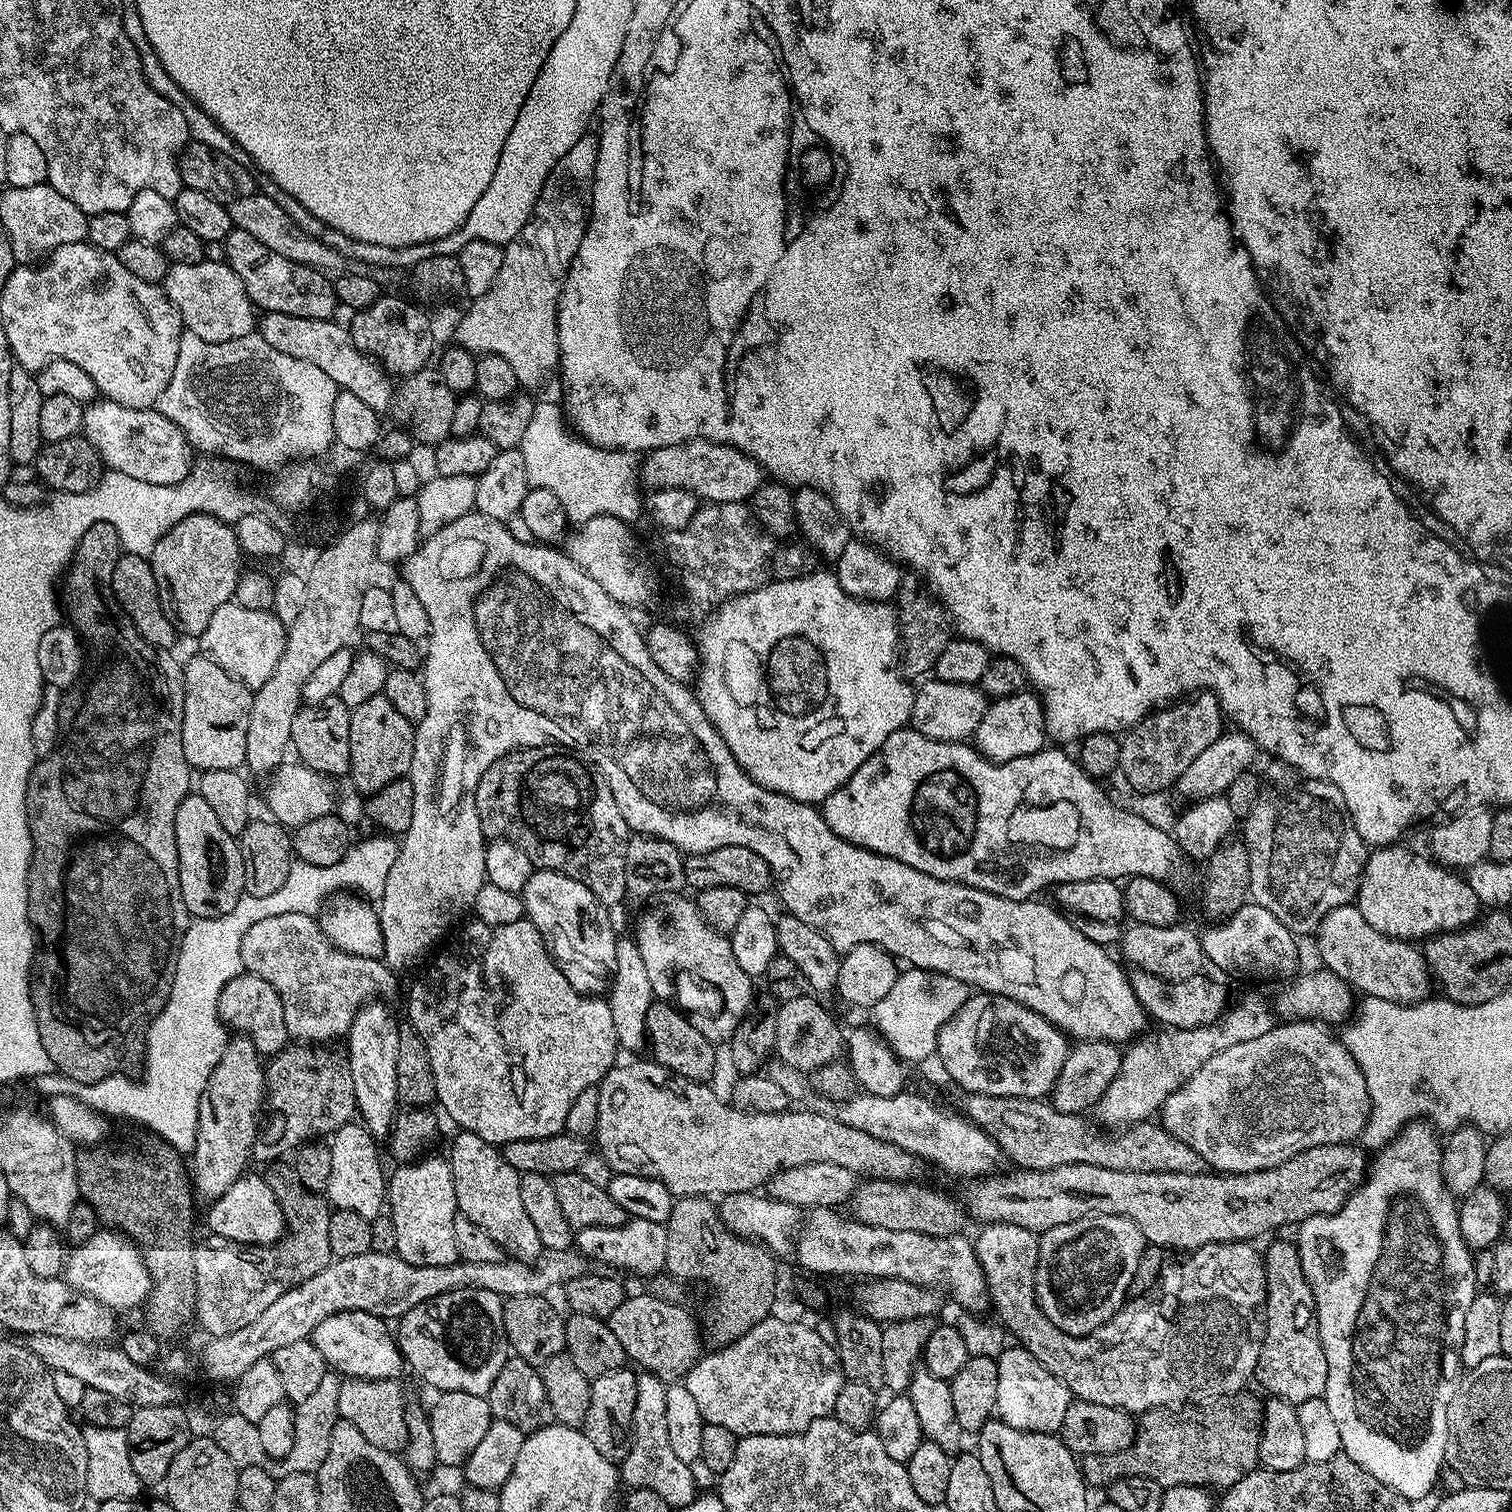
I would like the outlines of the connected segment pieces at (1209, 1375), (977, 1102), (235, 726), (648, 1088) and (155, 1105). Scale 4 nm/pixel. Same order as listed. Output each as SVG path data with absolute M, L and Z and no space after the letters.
M986 1224L979 1230L981 1231L980 1237L975 1237L974 1240L976 1257L988 1283L988 1295L991 1307L994 1309L994 1312L996 1308L997 1314L1000 1315L998 1317L999 1323L1011 1335L1013 1332L1020 1339L1017 1340L1019 1347L1027 1350L1041 1366L1046 1370L1050 1370L1050 1374L1054 1374L1054 1378L1062 1381L1075 1399L1085 1400L1086 1402L1098 1402L1102 1406L1114 1406L1133 1414L1139 1414L1141 1412L1148 1412L1152 1408L1184 1406L1189 1402L1207 1402L1221 1396L1231 1396L1233 1392L1241 1391L1247 1385L1244 1384L1247 1380L1251 1381L1255 1377L1258 1354L1262 1350L1262 1342L1264 1341L1264 1304L1268 1301L1268 1291L1266 1290L1264 1257L1259 1251L1255 1252L1252 1249L1253 1245L1251 1243L1208 1244L1204 1248L1195 1249L1189 1255L1192 1257L1181 1266L1180 1273L1176 1276L1176 1281L1173 1284L1165 1286L1164 1293L1160 1296L1160 1304L1155 1304L1152 1298L1148 1296L1138 1296L1129 1299L1123 1304L1119 1312L1114 1313L1111 1320L1107 1320L1106 1323L1095 1328L1090 1334L1071 1336L1062 1330L1058 1330L1058 1326L1054 1326L1054 1322L1050 1322L1050 1318L1046 1318L1046 1314L1041 1310L1040 1305L1036 1303L1036 1263L1038 1262L1038 1250L1040 1249L1037 1233L1026 1230L1022 1226L1014 1226L1013 1224Z
M966 1091L959 1095L959 1111L998 1144L1001 1153L1007 1159L1009 1156L1020 1170L1041 1172L1067 1164L1089 1164L1106 1170L1194 1174L1206 1168L1197 1152L1190 1150L1190 1146L1171 1136L1156 1122L1133 1124L1131 1128L1105 1134L1091 1119L1083 1115L1062 1114L1062 1110L1044 1098L1028 1100L1024 1096L995 1096Z
M199 655L190 657L188 664L183 665L182 750L186 754L186 762L189 768L200 772L243 769L253 689L238 678L226 674L226 670L213 662L211 656Z
M651 1058L640 1060L637 1064L628 1064L625 1068L614 1066L610 1071L600 1079L598 1094L598 1126L596 1127L596 1135L594 1144L598 1147L599 1155L606 1158L606 1162L611 1166L613 1173L625 1172L626 1174L638 1174L639 1176L649 1176L658 1182L662 1182L662 1186L666 1186L666 1190L672 1192L673 1197L682 1196L702 1196L705 1198L723 1198L733 1196L739 1192L756 1192L757 1190L769 1183L772 1177L778 1172L783 1172L786 1168L794 1166L806 1166L814 1162L830 1162L830 1166L846 1166L846 1170L857 1174L863 1174L868 1178L875 1177L877 1180L914 1180L919 1181L920 1168L922 1161L914 1154L910 1154L906 1150L902 1150L898 1146L894 1146L890 1142L882 1142L878 1138L874 1138L872 1134L866 1134L864 1130L854 1130L852 1126L846 1126L842 1122L838 1122L835 1115L828 1114L823 1116L820 1112L795 1112L789 1110L786 1112L775 1112L774 1114L762 1114L761 1112L746 1112L742 1108L736 1107L735 1104L724 1100L715 1092L714 1089L708 1088L707 1083L699 1080L691 1080L690 1078L682 1078L678 1074L674 1074L668 1068L662 1067Z
M375 835L369 840L357 839L342 862L334 862L334 866L310 866L310 862L293 859L286 882L278 886L276 895L266 900L245 894L230 914L193 919L176 955L176 973L168 1000L148 1025L146 1051L142 1057L144 1084L128 1084L127 1075L117 1074L93 1084L81 1084L74 1095L108 1118L121 1116L149 1128L152 1131L149 1133L170 1145L175 1152L193 1153L198 1133L199 1100L230 1039L229 1029L218 1014L218 994L222 994L222 986L240 975L244 967L242 938L246 930L250 930L254 922L262 922L262 918L270 918L282 909L315 917L329 898L345 890L364 898L379 898L386 890L386 877L400 850L391 835Z

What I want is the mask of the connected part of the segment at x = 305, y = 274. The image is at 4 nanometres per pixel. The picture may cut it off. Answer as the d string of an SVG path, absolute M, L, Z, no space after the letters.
M232 227L223 242L226 264L234 270L234 274L238 274L238 278L242 278L242 286L246 286L246 294L257 309L319 320L330 320L337 315L336 285L319 268L290 262L290 258L282 258L282 254L274 254L274 250L262 246L254 234L241 228Z

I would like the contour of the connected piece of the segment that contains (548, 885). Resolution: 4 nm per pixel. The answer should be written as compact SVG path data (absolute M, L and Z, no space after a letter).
M549 868L533 871L530 882L526 882L523 890L524 915L526 919L542 934L553 960L559 964L562 974L566 974L566 982L574 986L584 996L599 997L609 991L612 974L616 970L616 942L618 933L612 929L608 921L609 909L601 904L600 899L589 888L582 886L574 878Z

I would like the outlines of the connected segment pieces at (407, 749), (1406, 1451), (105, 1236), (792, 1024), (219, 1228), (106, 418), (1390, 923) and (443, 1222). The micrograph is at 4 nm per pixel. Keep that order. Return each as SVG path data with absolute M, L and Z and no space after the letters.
M383 694L362 702L362 706L351 709L350 718L350 770L348 776L352 784L367 798L372 793L390 786L390 782L403 780L412 771L414 758L414 738L416 730L413 724Z
M1423 1119L1412 1121L1411 1124L1404 1126L1403 1132L1399 1136L1389 1141L1383 1148L1379 1149L1375 1153L1376 1161L1371 1161L1370 1167L1367 1169L1364 1177L1363 1184L1352 1193L1352 1197L1339 1208L1336 1212L1331 1212L1325 1216L1311 1216L1306 1218L1295 1229L1296 1236L1294 1235L1294 1243L1298 1254L1300 1255L1300 1261L1302 1262L1302 1270L1306 1274L1306 1278L1310 1282L1310 1290L1312 1291L1312 1297L1316 1303L1316 1321L1318 1322L1318 1334L1320 1335L1320 1341L1322 1342L1322 1350L1326 1354L1326 1390L1324 1391L1323 1398L1326 1405L1330 1408L1330 1412L1334 1414L1335 1425L1338 1426L1339 1437L1341 1439L1341 1449L1343 1455L1349 1456L1354 1462L1358 1462L1358 1466L1362 1466L1362 1470L1366 1470L1370 1474L1374 1474L1374 1478L1378 1478L1378 1482L1382 1482L1386 1486L1390 1486L1390 1490L1394 1490L1398 1494L1405 1496L1407 1500L1413 1502L1419 1502L1428 1491L1436 1484L1436 1479L1440 1476L1440 1471L1445 1471L1446 1457L1448 1454L1448 1423L1446 1422L1446 1410L1450 1410L1450 1398L1454 1398L1456 1393L1456 1385L1462 1375L1462 1365L1460 1363L1460 1347L1462 1346L1462 1338L1464 1337L1464 1331L1466 1330L1466 1310L1470 1310L1470 1302L1474 1302L1474 1298L1478 1295L1478 1285L1475 1280L1475 1262L1473 1260L1474 1252L1466 1246L1466 1242L1462 1238L1462 1230L1458 1226L1458 1218L1460 1217L1460 1209L1458 1207L1457 1197L1452 1194L1450 1189L1447 1188L1447 1184L1443 1178L1442 1160L1443 1160L1443 1147L1442 1140L1438 1137L1437 1129L1433 1127L1431 1123L1425 1122Z
M115 1230L98 1231L94 1238L75 1245L67 1253L62 1279L74 1291L102 1302L102 1306L117 1314L123 1314L127 1308L139 1309L152 1293L152 1279L140 1249L124 1233Z
M809 994L802 998L790 998L777 1007L778 1038L776 1039L775 1059L786 1066L794 1066L794 1070L810 1074L818 1066L833 1064L841 1059L846 1052L846 1032L836 1025L836 1020L823 1008L821 1001L815 995Z
M240 1175L221 1197L211 1201L208 1208L208 1229L213 1236L221 1236L239 1244L271 1246L286 1231L284 1205L281 1197L260 1176Z
M97 398L84 404L82 432L92 443L94 450L98 450L105 469L126 474L126 478L138 478L138 482L150 482L161 486L180 483L187 478L194 463L194 449L189 440L184 437L183 430L174 426L174 422L170 422L170 418L162 415L155 407L131 408L113 400Z
M1380 846L1369 851L1354 901L1362 918L1366 918L1374 930L1409 942L1420 942L1441 932L1457 932L1475 924L1482 905L1478 894L1470 890L1467 879L1427 855L1419 856L1400 847Z
M425 1155L423 1158L404 1162L396 1173L386 1180L386 1208L394 1222L394 1235L398 1237L395 1255L418 1266L446 1266L457 1263L458 1246L454 1246L454 1218L458 1214L454 1198L452 1165L440 1156Z

